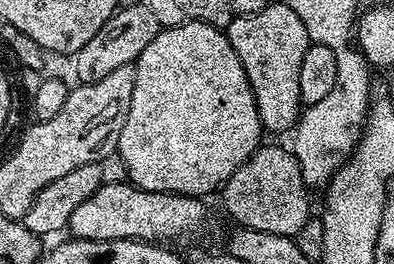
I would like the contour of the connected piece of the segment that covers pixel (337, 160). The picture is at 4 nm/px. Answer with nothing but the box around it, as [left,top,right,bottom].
[291,45,371,188]

